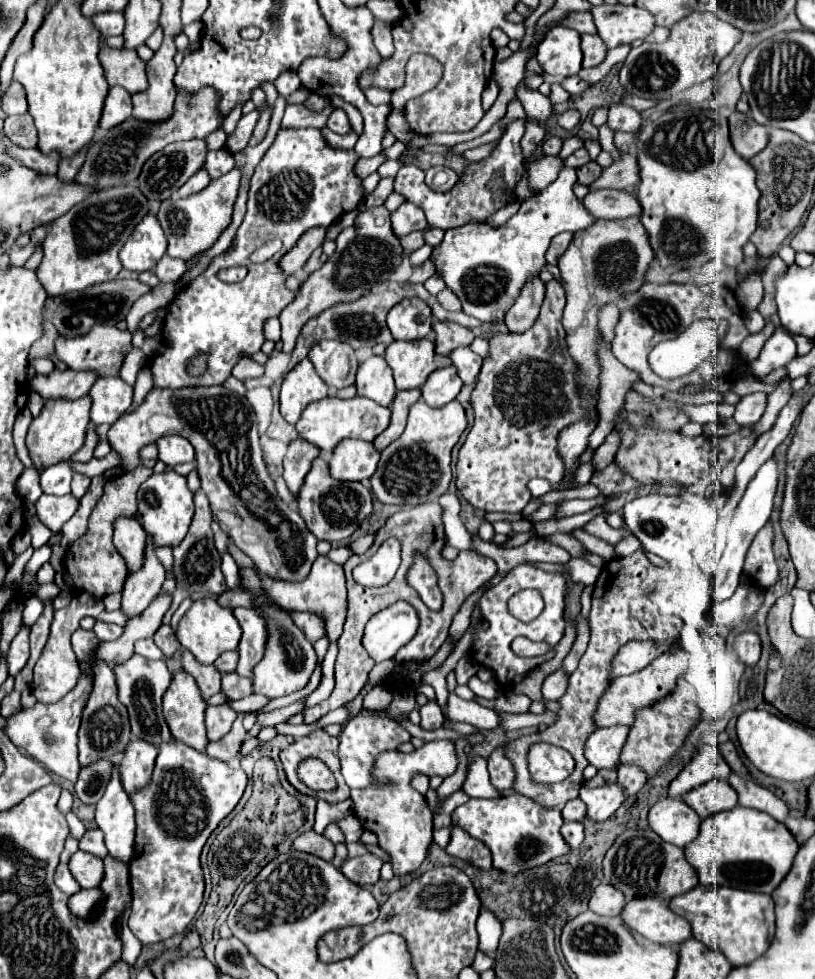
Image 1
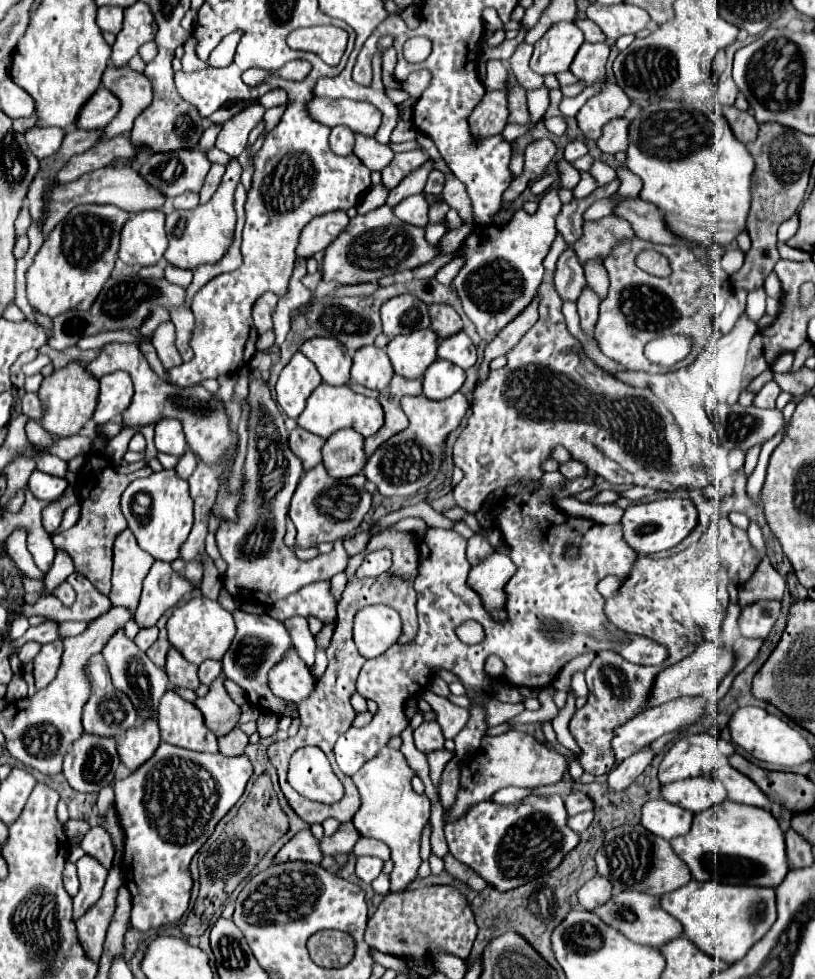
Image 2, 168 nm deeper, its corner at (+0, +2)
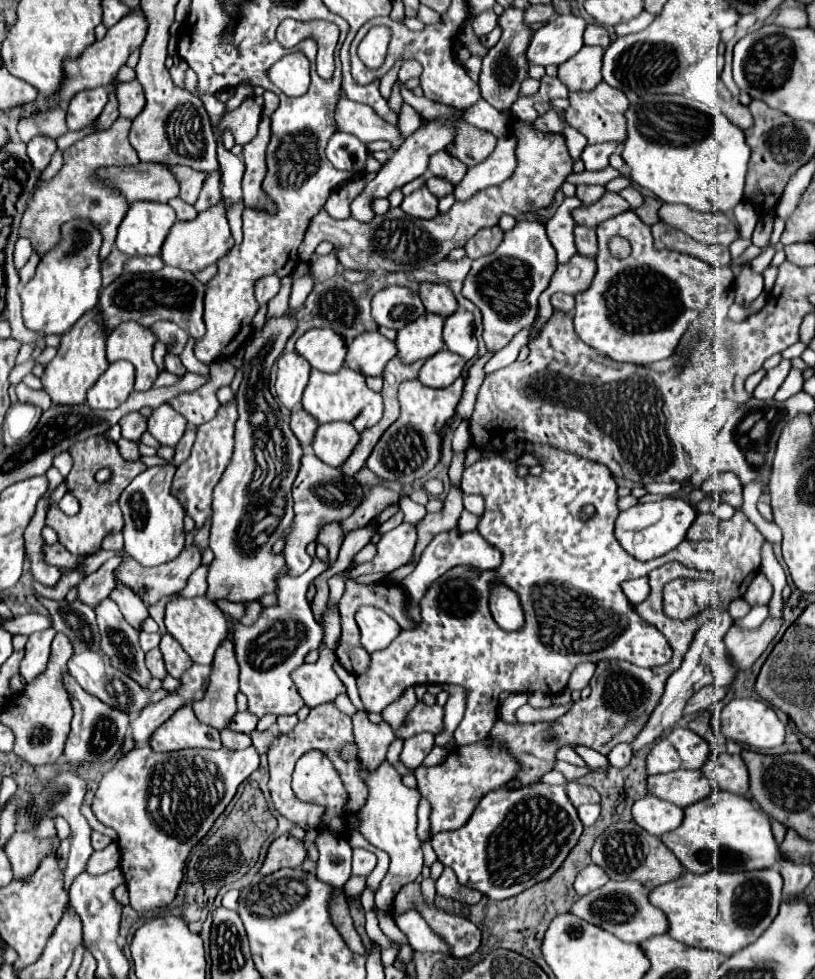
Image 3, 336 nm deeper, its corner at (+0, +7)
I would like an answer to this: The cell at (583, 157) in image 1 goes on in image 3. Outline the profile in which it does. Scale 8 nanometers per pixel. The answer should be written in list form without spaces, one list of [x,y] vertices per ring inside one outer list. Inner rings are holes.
[[[603,143],[603,145],[587,145],[583,149],[583,163],[587,171],[601,171],[609,165],[609,155],[615,151],[617,143]]]

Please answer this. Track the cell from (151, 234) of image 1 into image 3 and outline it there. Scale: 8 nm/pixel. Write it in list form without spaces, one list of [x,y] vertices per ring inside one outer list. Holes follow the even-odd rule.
[[[137,201],[119,225],[117,249],[127,255],[159,255],[173,223],[175,211],[171,205]]]

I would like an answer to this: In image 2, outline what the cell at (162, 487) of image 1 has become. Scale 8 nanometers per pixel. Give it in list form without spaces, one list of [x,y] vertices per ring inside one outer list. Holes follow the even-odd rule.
[[[161,470],[149,478],[135,480],[121,496],[121,508],[135,534],[139,546],[155,560],[173,562],[179,558],[179,548],[187,540],[193,526],[193,500],[189,496],[187,480],[179,478],[173,470]]]

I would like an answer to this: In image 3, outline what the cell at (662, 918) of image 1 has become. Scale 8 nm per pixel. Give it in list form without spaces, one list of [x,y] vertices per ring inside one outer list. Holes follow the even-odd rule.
[[[609,881],[607,885],[579,897],[571,907],[571,915],[613,933],[621,941],[643,943],[649,937],[667,933],[669,929],[665,913],[661,909],[651,907],[647,895],[649,895],[649,889],[639,881]]]

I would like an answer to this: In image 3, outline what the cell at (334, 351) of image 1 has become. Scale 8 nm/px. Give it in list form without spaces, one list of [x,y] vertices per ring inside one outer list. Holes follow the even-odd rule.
[[[309,329],[297,339],[297,353],[305,357],[313,369],[335,373],[345,363],[347,347],[343,337],[333,329]]]

